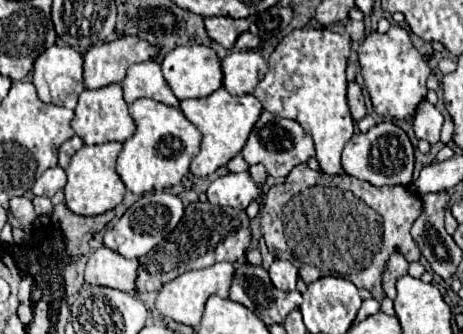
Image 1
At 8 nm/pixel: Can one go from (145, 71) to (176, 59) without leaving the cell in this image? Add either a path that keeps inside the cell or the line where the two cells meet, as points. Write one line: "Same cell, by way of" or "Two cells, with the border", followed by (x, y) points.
Two cells, with the border (159, 60), (163, 76), (167, 81), (167, 86), (169, 86), (171, 92), (173, 92), (173, 94), (180, 101)

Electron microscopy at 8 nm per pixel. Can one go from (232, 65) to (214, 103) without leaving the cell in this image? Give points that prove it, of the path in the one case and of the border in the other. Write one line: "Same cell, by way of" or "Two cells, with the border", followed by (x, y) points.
Two cells, with the border (223, 85), (225, 87), (225, 90), (227, 90), (227, 92), (229, 92), (229, 94), (232, 94), (233, 96), (244, 96), (245, 94), (253, 93)

